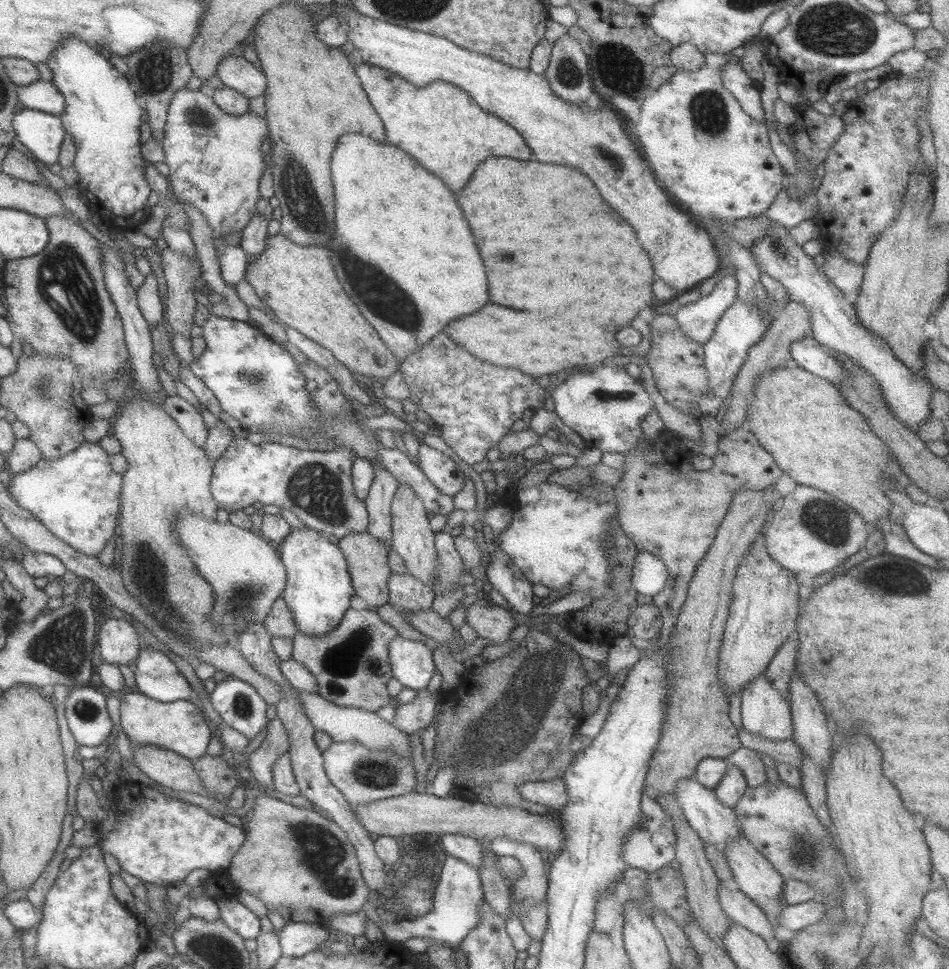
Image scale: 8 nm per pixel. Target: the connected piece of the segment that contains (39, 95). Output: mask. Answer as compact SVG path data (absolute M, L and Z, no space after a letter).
M41 78L27 85L19 85L17 93L20 104L24 108L60 115L66 106L64 97L57 86Z

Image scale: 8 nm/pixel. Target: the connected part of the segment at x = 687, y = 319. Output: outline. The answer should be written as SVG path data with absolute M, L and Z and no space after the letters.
M727 275L715 286L707 286L703 297L689 302L674 313L680 328L702 346L708 342L723 312L737 299L737 280Z

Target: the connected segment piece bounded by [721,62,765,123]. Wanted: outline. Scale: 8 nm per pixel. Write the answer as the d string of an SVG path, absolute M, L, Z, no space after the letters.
M732 62L723 66L721 75L724 86L742 105L744 112L764 123L764 109L760 101L761 90L756 87L755 80L743 75L742 66Z

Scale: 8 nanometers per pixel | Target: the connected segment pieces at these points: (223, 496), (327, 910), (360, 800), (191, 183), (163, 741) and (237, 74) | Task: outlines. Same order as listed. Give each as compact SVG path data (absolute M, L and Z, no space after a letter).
M233 436L226 452L213 463L211 478L211 493L217 505L224 510L242 510L254 502L273 504L280 508L291 510L308 528L313 528L325 536L334 534L341 539L347 534L367 530L369 516L365 501L355 495L354 480L351 476L351 466L356 454L351 448L333 449L330 451L300 450L278 442L262 442L254 444L245 438Z
M263 793L253 803L254 814L244 826L246 840L232 857L229 876L236 886L264 902L267 910L280 913L288 922L327 924L335 914L358 912L370 890L364 882L354 844L349 836L319 809L295 806Z
M333 742L323 753L323 760L324 770L331 783L354 806L415 792L413 759L398 759L390 751L370 751L360 744Z
M180 89L172 97L162 142L164 162L170 167L168 180L178 202L188 202L208 219L213 234L218 237L240 231L258 213L256 204L261 198L260 179L269 166L267 157L261 152L265 140L269 140L270 130L265 118L247 112L240 116L224 112L214 101L210 91L201 89Z
M136 690L121 697L120 712L121 727L131 744L154 745L190 760L196 760L207 753L211 736L215 733L215 728L206 719L202 708L192 700L163 703Z
M244 56L224 57L218 63L217 75L225 86L241 92L249 99L262 96L267 87L264 71Z

